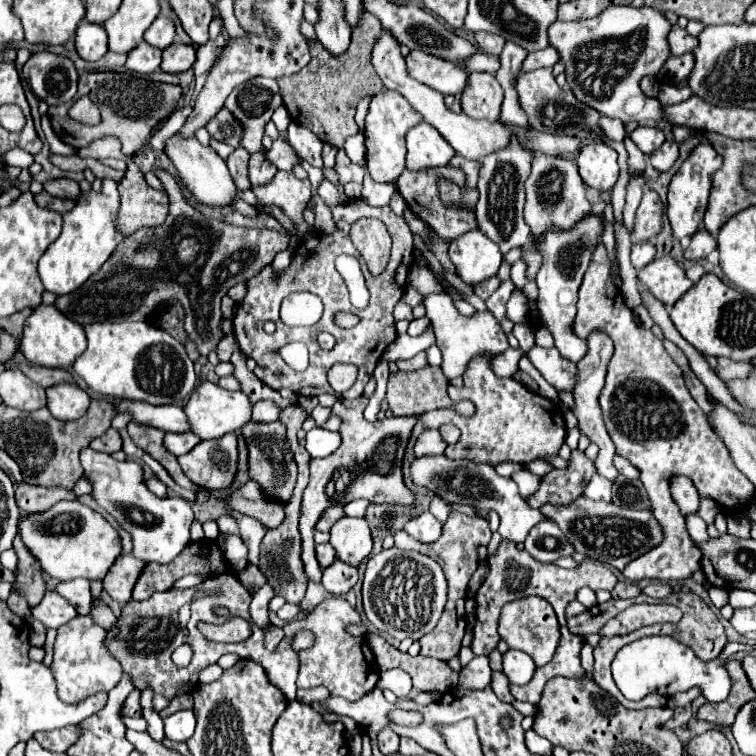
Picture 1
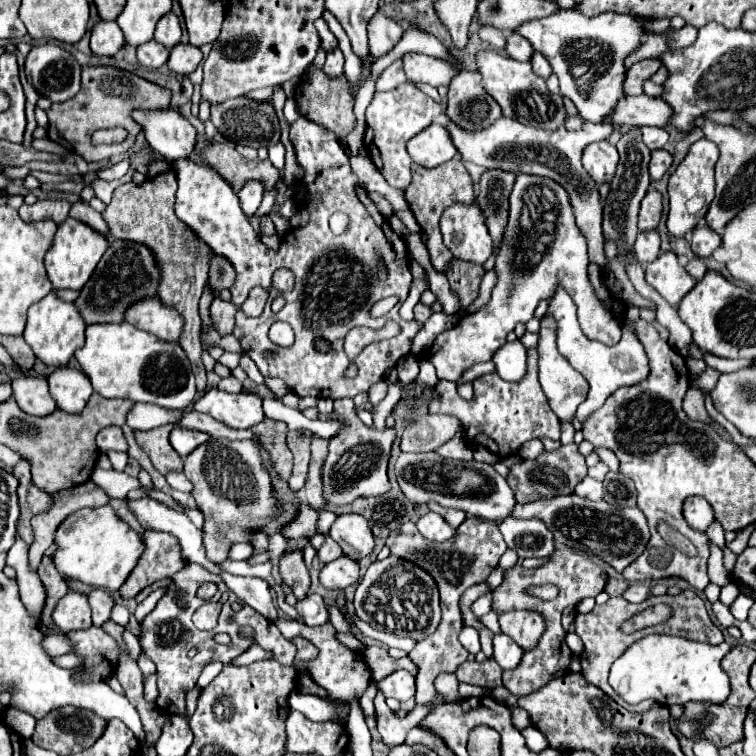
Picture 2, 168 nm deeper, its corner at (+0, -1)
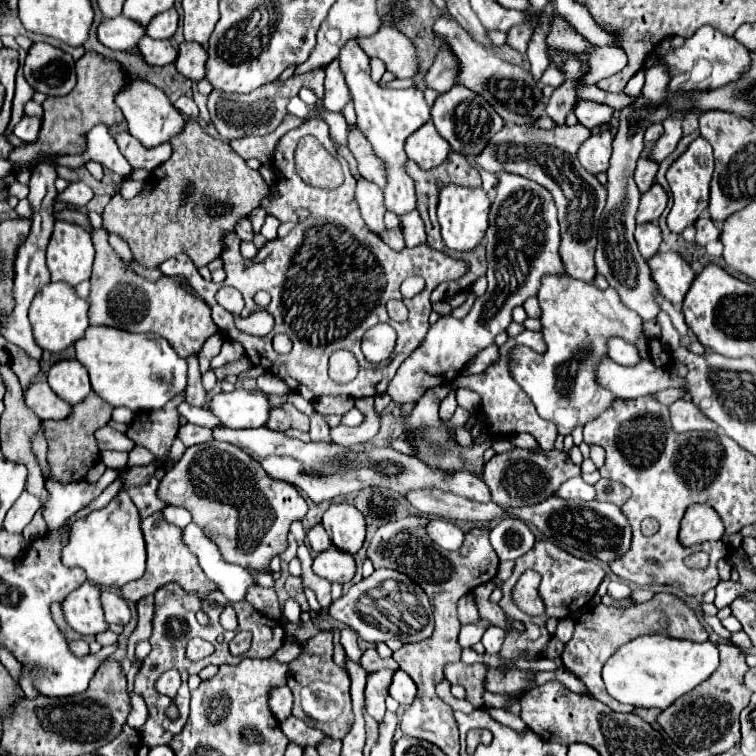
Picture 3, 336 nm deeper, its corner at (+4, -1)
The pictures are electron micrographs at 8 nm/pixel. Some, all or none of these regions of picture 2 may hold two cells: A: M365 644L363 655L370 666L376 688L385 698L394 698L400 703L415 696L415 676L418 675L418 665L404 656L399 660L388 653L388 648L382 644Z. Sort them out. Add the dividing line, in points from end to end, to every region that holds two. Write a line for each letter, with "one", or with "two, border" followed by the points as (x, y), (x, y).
A: two, border (414, 677), (406, 669), (400, 668), (375, 681)

